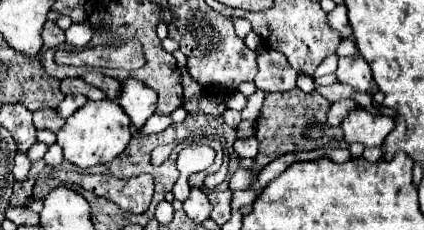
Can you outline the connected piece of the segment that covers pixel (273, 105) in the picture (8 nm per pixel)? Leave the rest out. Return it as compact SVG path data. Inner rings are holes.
M294 87L292 91L286 91L286 93L266 93L264 105L262 105L260 115L256 119L256 139L258 139L258 143L260 143L260 147L264 151L260 151L256 155L252 173L260 173L264 165L268 165L270 161L274 161L280 155L296 153L296 151L314 151L314 149L326 147L332 139L338 141L340 147L348 149L350 145L344 141L344 135L342 135L340 127L328 127L324 139L318 139L318 141L310 141L310 139L306 139L302 135L302 131L304 131L304 127L308 123L324 123L326 125L326 113L328 113L328 109L330 109L330 105L326 105L326 99L318 91L304 93L298 87Z

